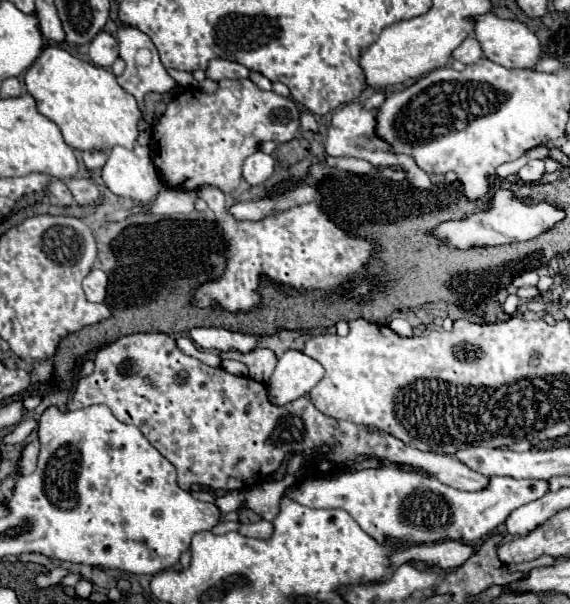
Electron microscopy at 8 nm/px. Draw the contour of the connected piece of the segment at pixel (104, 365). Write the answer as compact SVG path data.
M130 334L122 336L110 346L104 346L98 350L94 360L94 372L86 378L82 378L76 386L74 398L68 402L68 410L86 408L92 404L106 404L118 420L124 424L134 424L142 430L146 440L168 460L174 464L178 472L178 486L182 490L190 490L190 484L208 486L214 490L242 490L246 486L256 484L258 480L270 476L280 468L280 464L286 460L288 454L294 452L306 452L306 462L314 458L314 446L316 444L330 444L340 442L340 448L330 450L322 448L330 456L330 460L344 462L350 456L358 454L376 454L380 458L386 458L390 462L408 464L414 466L434 478L438 478L442 484L458 488L458 490L478 490L486 486L486 476L478 476L478 472L470 472L460 460L454 460L446 454L436 452L422 452L416 448L406 446L402 440L394 438L392 434L372 430L366 426L358 426L346 420L336 420L326 414L322 414L308 396L302 396L294 402L288 402L284 406L276 406L266 396L266 386L254 378L248 376L234 376L226 372L224 368L212 368L192 356L186 356L168 334Z

